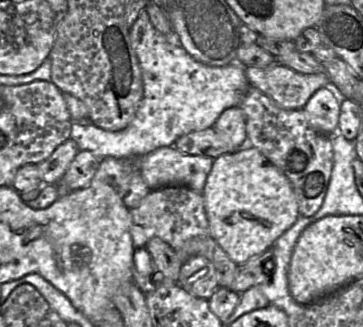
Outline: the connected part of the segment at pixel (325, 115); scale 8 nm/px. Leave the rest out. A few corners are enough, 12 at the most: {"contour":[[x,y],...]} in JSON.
{"contour":[[318,89],[304,106],[312,127],[338,132],[339,96]]}

